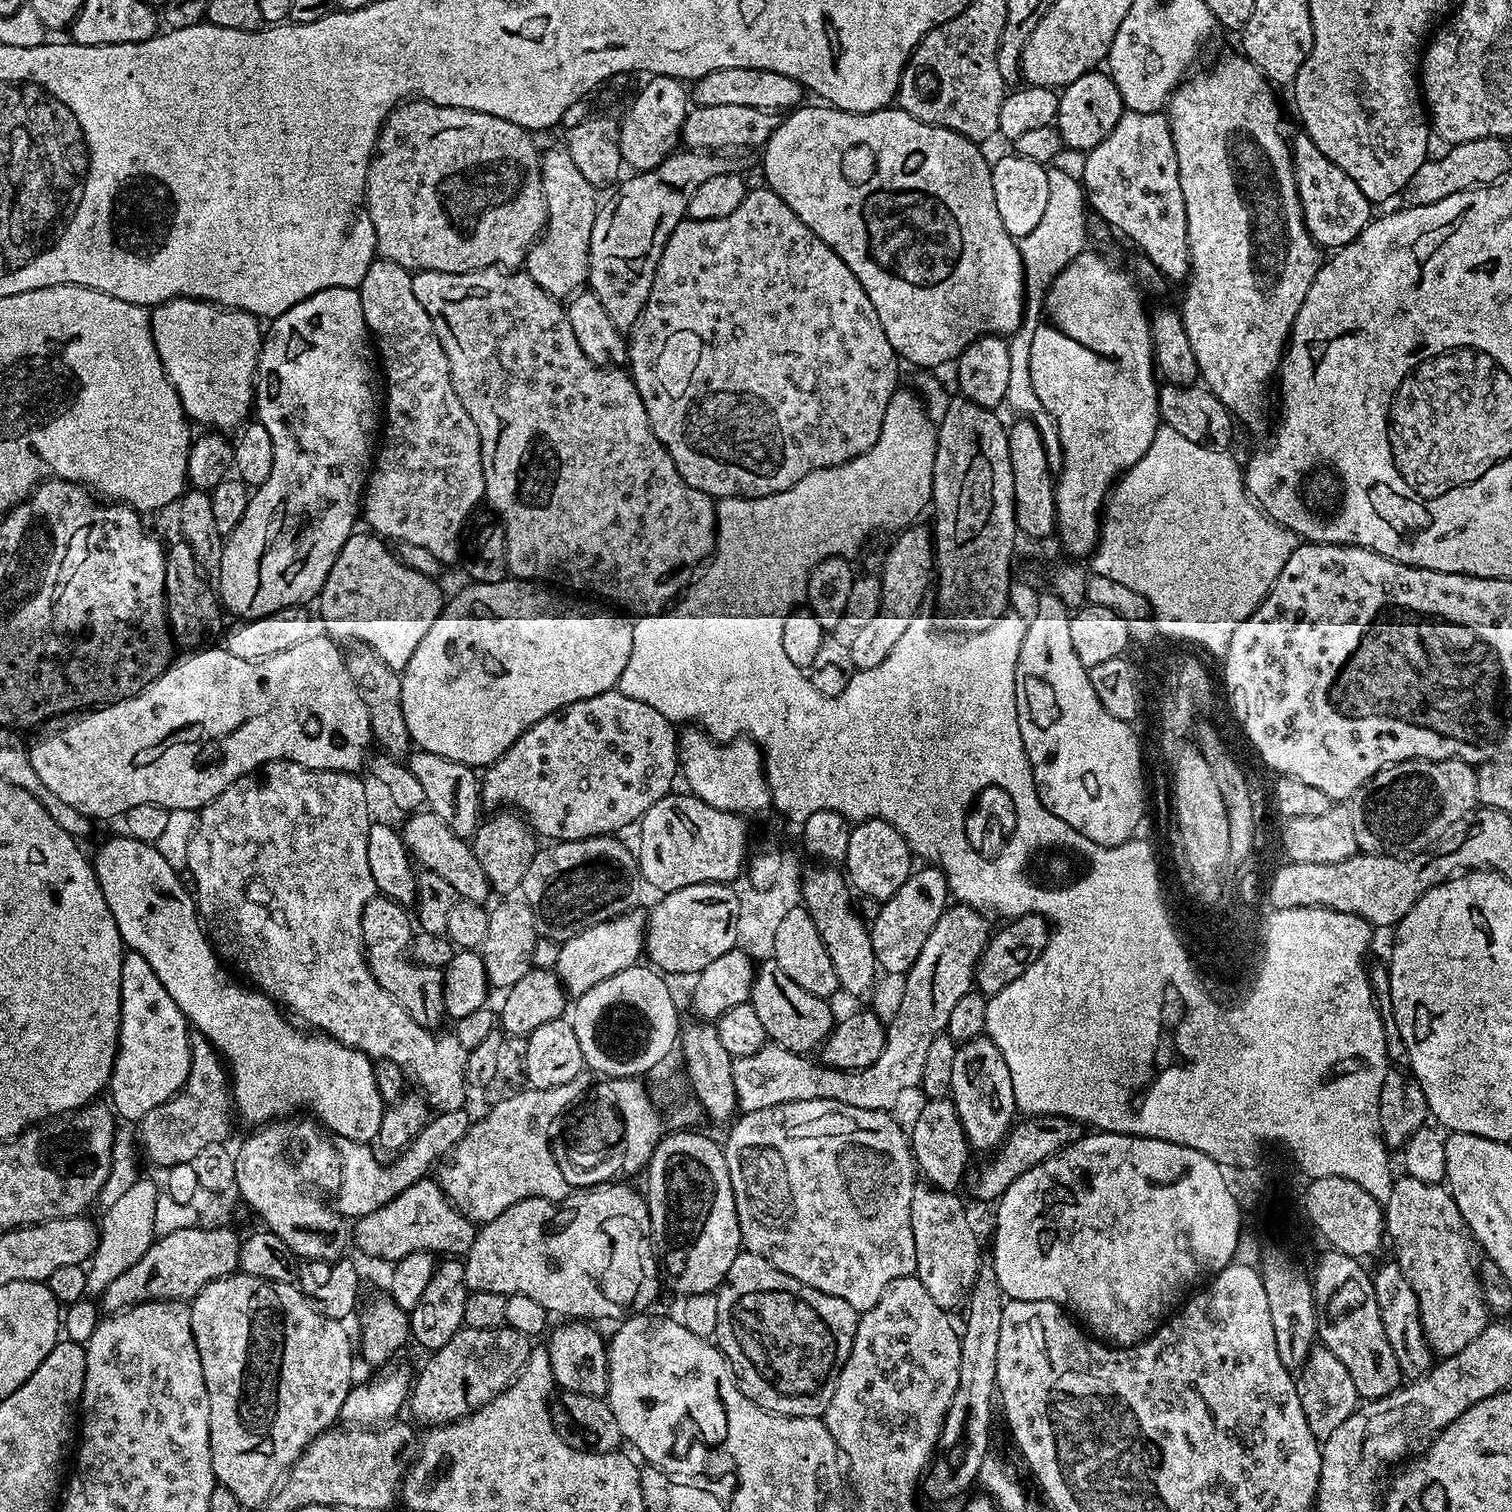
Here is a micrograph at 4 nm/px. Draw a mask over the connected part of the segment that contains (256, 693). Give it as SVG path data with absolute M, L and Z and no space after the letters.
M327 634L319 635L309 635L308 639L298 642L298 646L290 646L290 650L286 650L282 654L274 654L261 660L238 658L235 654L227 652L223 646L205 646L185 651L180 654L184 656L177 655L169 663L167 670L157 680L146 685L136 696L128 696L125 700L113 700L110 704L93 706L87 710L53 716L52 719L39 725L34 732L36 737L33 740L31 738L27 745L30 763L34 766L39 780L51 793L55 793L56 797L72 806L82 816L95 818L97 821L99 821L98 819L108 820L111 816L123 817L124 812L130 810L130 806L142 806L142 802L157 804L169 810L174 808L199 810L214 798L218 798L218 794L222 794L222 790L226 790L226 786L230 786L238 778L247 776L248 773L275 760L289 760L295 764L323 772L359 773L361 771L359 768L363 764L365 767L366 761L369 759L368 747L372 748L374 744L371 716L366 704L362 702L361 695L358 694L358 686L355 684L354 678L347 670L345 653L342 651L341 645Z

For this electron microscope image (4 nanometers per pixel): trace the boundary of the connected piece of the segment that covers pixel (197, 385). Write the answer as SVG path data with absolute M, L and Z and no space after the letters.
M183 298L155 305L151 309L150 319L158 358L182 402L184 415L189 421L196 423L197 420L198 423L205 424L203 427L208 430L219 430L228 434L231 433L231 428L239 429L249 419L254 408L254 377L262 343L261 321L237 308L221 308L220 305L209 304L206 300Z

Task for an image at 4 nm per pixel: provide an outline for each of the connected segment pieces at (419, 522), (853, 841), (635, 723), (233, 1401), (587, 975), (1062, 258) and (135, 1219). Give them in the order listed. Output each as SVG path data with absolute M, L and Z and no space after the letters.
M377 258L367 268L366 278L362 278L358 289L362 314L382 365L382 380L388 383L388 413L385 411L382 416L382 439L366 480L362 520L375 535L393 536L396 542L423 546L440 560L441 565L448 566L461 559L462 533L469 523L468 515L475 510L476 503L484 500L482 454L478 426L474 426L474 418L466 414L466 406L462 406L458 394L454 394L446 350L442 350L430 314L426 314L422 302L414 298L412 277L409 269Z
M862 820L849 831L842 864L851 887L859 895L861 892L875 902L889 900L898 886L902 886L902 882L906 882L908 875L914 871L912 849L904 841L903 834L885 820Z
M619 690L603 692L594 698L582 698L570 706L546 714L546 718L534 722L534 726L527 728L516 739L514 746L510 746L510 750L506 750L506 754L502 754L493 764L487 765L483 769L482 779L479 781L481 805L485 809L492 808L488 810L515 810L521 817L530 818L530 827L537 837L549 836L547 839L552 842L581 840L591 836L619 833L619 828L624 828L627 824L635 825L640 817L646 814L646 810L650 810L650 806L654 806L654 802L658 802L673 791L672 783L678 780L678 732L677 729L672 728L675 728L673 721L658 714L658 710L654 710L654 706L646 706L646 702L638 702L638 698L630 698Z
M242 1271L231 1276L223 1276L210 1282L205 1288L192 1297L190 1322L194 1342L198 1350L198 1358L202 1362L202 1378L206 1382L206 1394L210 1394L210 1458L212 1473L216 1475L216 1483L226 1486L234 1498L245 1508L263 1509L269 1496L276 1491L281 1480L304 1452L305 1446L319 1433L333 1427L340 1420L342 1402L346 1402L346 1394L354 1386L352 1380L352 1352L354 1356L354 1340L348 1337L345 1325L334 1318L326 1318L316 1309L315 1304L303 1291L299 1292L296 1284L283 1284L266 1278L254 1278Z
M629 910L589 928L573 931L569 935L572 937L560 944L554 971L569 997L586 994L586 990L598 986L598 982L606 982L606 978L614 978L614 974L622 970L637 967L639 960L636 959L644 952L646 916L643 911L636 911Z
M1048 168L1048 185L1050 195L1046 198L1046 211L1038 221L1038 226L1030 230L1030 234L1019 237L1020 257L1024 263L1024 322L1020 329L1012 333L1008 340L1010 350L1010 386L1006 386L1006 404L1012 407L1016 414L1030 418L1039 430L1044 445L1048 451L1049 464L1056 466L1061 463L1062 449L1060 439L1056 433L1056 421L1048 417L1048 412L1038 402L1032 389L1028 363L1030 362L1030 342L1034 342L1034 330L1040 325L1044 310L1044 297L1048 289L1063 268L1067 266L1078 254L1085 251L1088 240L1088 216L1090 205L1086 199L1083 183L1076 180L1064 168Z
M140 1176L119 1197L119 1201L107 1209L106 1218L100 1222L96 1249L87 1267L86 1291L89 1295L103 1295L106 1286L114 1282L114 1278L118 1278L119 1274L124 1274L152 1244L155 1235L154 1215L159 1193L160 1188L157 1188L152 1179Z

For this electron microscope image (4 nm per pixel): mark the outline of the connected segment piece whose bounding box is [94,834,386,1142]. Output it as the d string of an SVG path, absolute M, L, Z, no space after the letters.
M127 834L119 835L120 836L110 837L109 840L97 850L96 856L94 855L96 877L100 883L102 894L106 898L106 906L110 906L110 914L114 914L114 922L118 926L120 939L123 940L125 949L142 954L142 958L146 958L146 962L150 962L150 967L154 969L154 974L158 974L158 982L162 982L162 986L166 986L166 994L170 994L170 998L174 998L178 1010L182 1010L182 1014L188 1020L189 1025L191 1025L195 1031L201 1032L201 1034L216 1047L217 1052L220 1054L220 1059L224 1061L227 1071L230 1073L232 1103L234 1105L235 1115L239 1117L239 1119L241 1116L246 1123L252 1124L248 1126L263 1126L277 1118L291 1117L293 1114L299 1113L296 1112L299 1108L308 1107L316 1111L316 1113L314 1113L315 1119L319 1121L329 1133L341 1136L347 1140L375 1141L380 1134L382 1114L384 1113L386 1105L383 1098L378 1094L378 1086L374 1080L374 1070L372 1069L372 1057L368 1056L365 1052L358 1051L357 1048L343 1044L340 1040L336 1040L332 1036L323 1035L319 1031L308 1030L308 1033L304 1033L303 1030L305 1031L305 1029L293 1023L293 1021L281 1011L271 996L267 996L267 994L252 986L243 988L243 986L239 984L241 981L225 967L220 957L216 955L212 942L208 939L205 925L202 923L202 917L197 909L194 896L182 888L177 869L172 868L170 862L166 862L166 858L162 858L162 854L158 854L155 844L138 842L134 837Z

